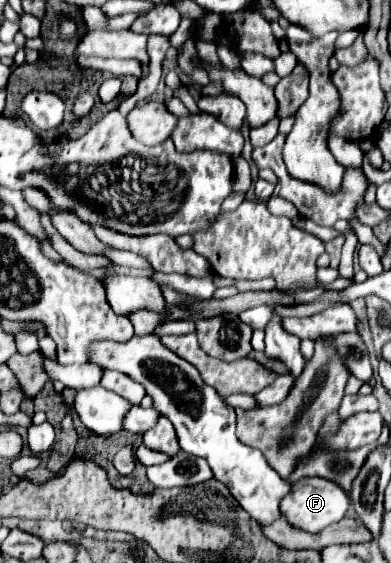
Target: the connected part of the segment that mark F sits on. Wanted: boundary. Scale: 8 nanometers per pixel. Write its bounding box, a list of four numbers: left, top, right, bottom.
[281,477,349,533]

